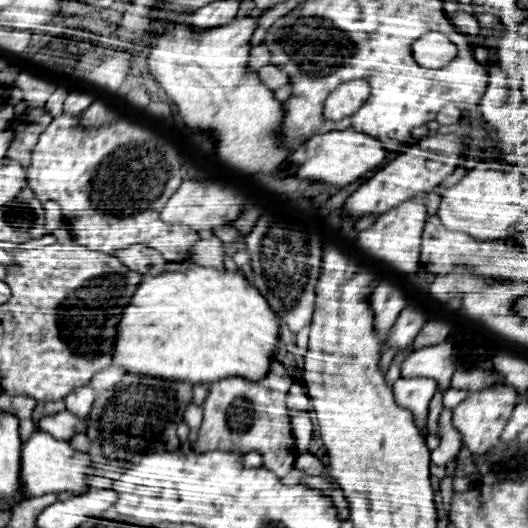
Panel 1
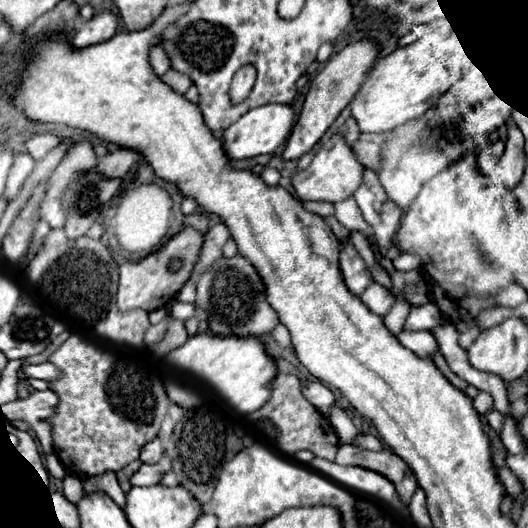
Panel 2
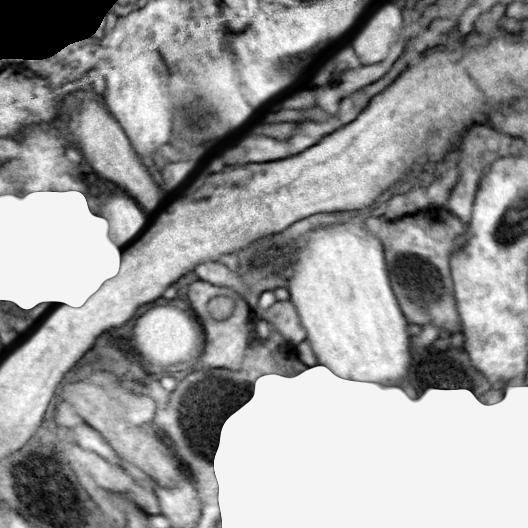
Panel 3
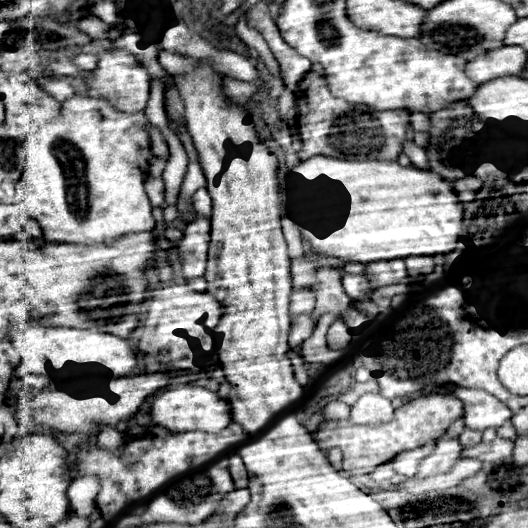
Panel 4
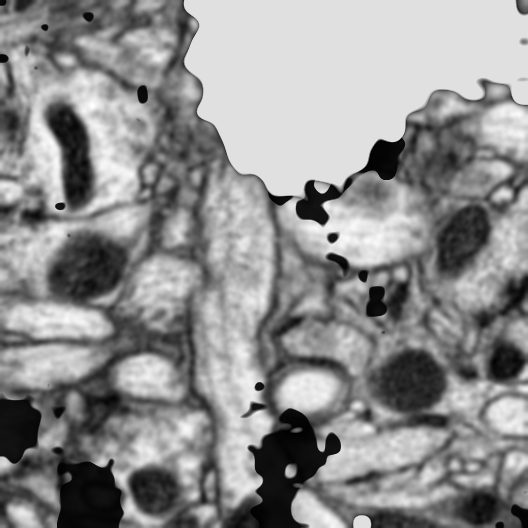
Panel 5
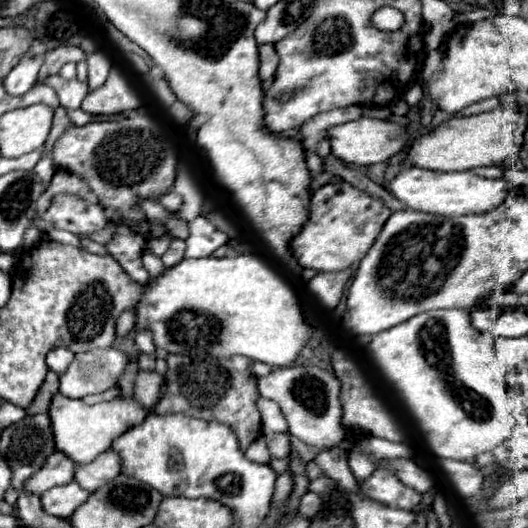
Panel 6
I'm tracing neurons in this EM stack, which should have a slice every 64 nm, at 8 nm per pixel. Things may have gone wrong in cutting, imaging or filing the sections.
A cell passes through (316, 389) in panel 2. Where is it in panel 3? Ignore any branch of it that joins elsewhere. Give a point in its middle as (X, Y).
(417, 199)

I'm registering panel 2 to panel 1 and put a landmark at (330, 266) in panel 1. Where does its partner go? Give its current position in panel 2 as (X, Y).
(281, 277)

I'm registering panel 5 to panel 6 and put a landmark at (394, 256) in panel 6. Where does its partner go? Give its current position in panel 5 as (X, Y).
(114, 267)

